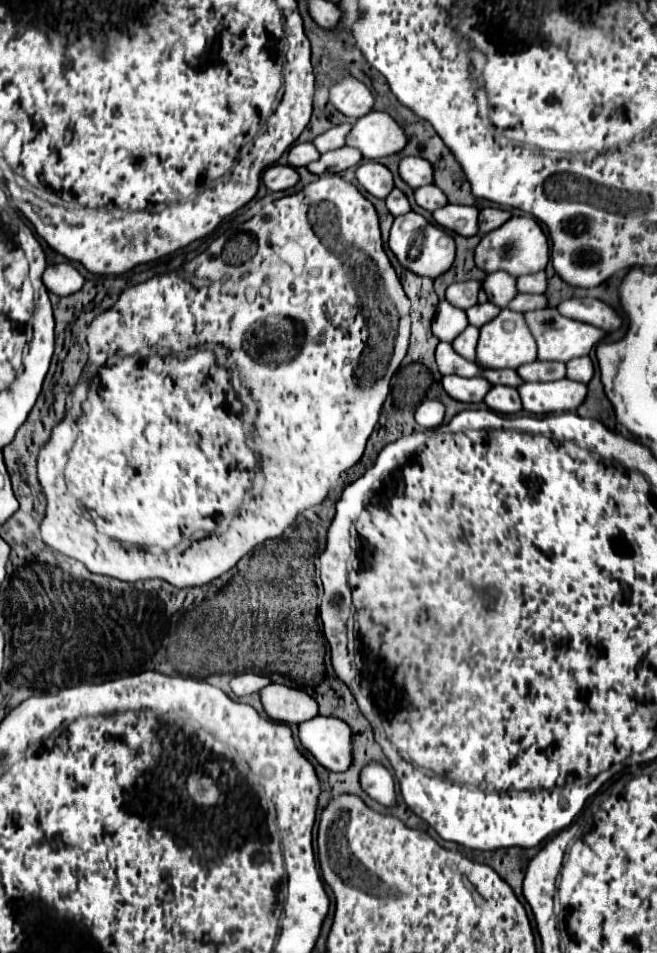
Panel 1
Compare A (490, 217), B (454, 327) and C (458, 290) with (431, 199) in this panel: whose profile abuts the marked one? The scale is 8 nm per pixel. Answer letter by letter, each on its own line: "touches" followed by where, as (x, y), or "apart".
A: apart
B: apart
C: apart

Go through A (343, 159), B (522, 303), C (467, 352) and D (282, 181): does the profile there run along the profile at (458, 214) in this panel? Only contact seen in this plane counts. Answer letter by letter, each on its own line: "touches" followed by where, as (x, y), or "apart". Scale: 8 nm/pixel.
A: apart
B: apart
C: apart
D: apart

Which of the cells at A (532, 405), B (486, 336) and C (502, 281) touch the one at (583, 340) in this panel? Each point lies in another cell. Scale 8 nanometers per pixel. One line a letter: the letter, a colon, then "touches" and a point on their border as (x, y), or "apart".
A: apart
B: touches (532, 334)
C: apart

